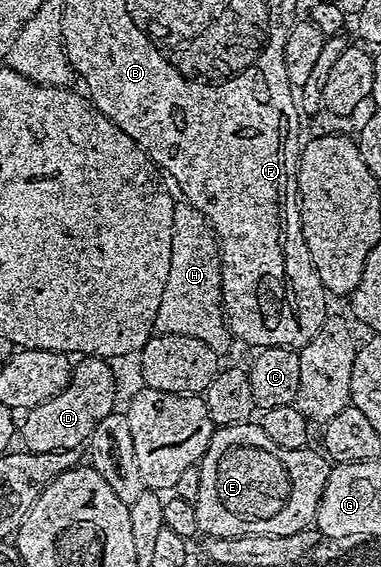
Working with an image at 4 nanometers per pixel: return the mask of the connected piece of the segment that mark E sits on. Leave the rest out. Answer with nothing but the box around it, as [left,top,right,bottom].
[194,423,330,537]

